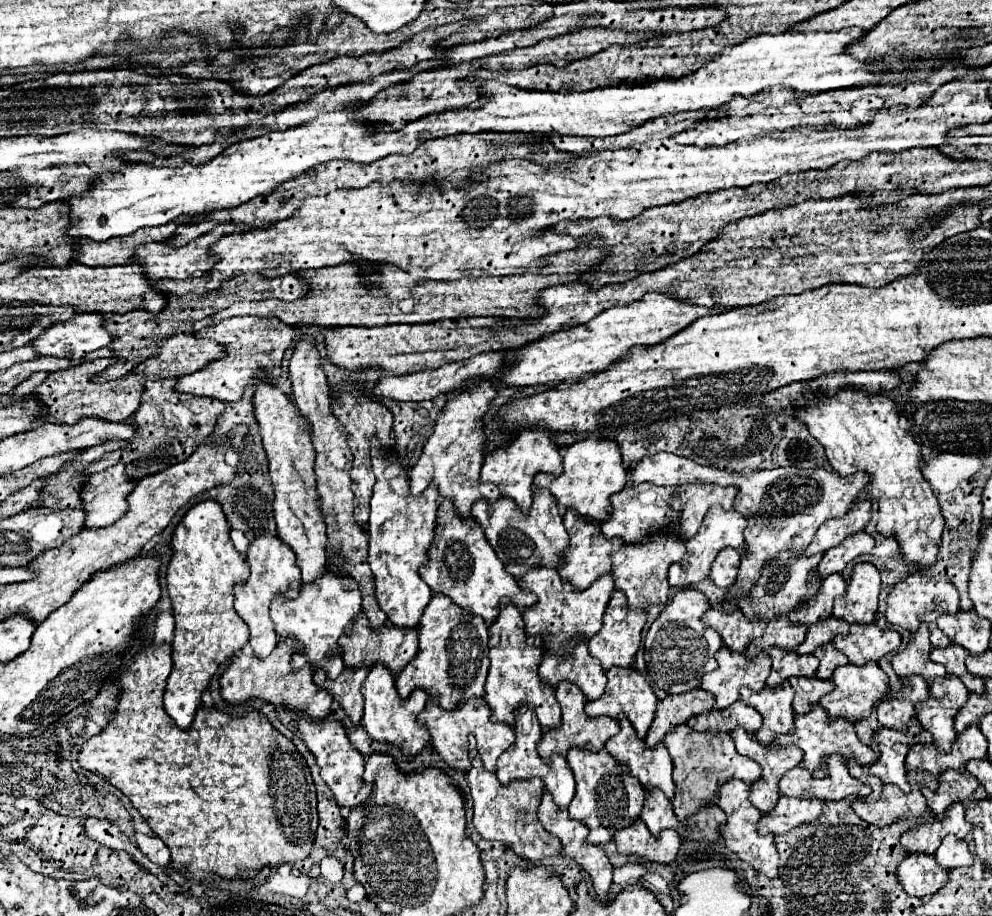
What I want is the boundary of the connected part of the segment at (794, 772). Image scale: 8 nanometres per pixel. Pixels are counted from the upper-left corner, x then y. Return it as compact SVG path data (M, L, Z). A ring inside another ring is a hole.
M830 754L822 760L822 768L826 770L826 778L814 778L804 766L796 766L790 772L786 772L786 776L782 776L780 780L780 792L788 794L788 796L798 796L798 798L820 798L820 800L842 800L842 798L856 798L858 790L860 790L860 782L856 778L852 778L848 774L848 766L844 762L842 756L838 754Z

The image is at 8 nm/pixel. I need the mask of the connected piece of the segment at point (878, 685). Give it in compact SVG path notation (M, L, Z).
M866 662L862 666L856 664L844 664L838 666L832 674L832 682L834 682L834 690L828 692L826 696L822 696L818 700L818 704L826 710L828 716L834 718L846 718L850 722L856 722L860 718L870 716L872 708L884 698L888 696L888 676L878 668L876 662Z

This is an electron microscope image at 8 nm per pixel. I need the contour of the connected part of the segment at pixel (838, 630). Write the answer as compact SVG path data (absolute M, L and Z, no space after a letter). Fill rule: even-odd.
M834 616L826 618L826 620L818 620L814 622L812 626L808 626L808 632L806 632L806 640L796 648L798 654L810 654L814 652L818 646L826 644L826 642L832 642L834 636L838 634L844 634L848 630L848 624L842 622L842 620L834 620Z

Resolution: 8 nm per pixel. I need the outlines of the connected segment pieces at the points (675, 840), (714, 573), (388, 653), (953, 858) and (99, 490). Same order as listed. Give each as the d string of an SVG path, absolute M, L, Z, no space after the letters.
M638 818L628 828L618 830L614 842L622 854L638 854L654 864L670 864L678 854L680 836L676 830L662 830L654 836Z
M724 548L718 552L710 566L710 580L718 588L728 588L734 584L738 576L738 566L740 566L740 552L736 548Z
M362 612L356 620L352 620L344 632L344 636L340 638L340 644L342 644L342 658L344 658L344 664L348 666L358 666L358 664L366 664L366 666L372 666L374 662L382 662L390 668L390 672L396 676L418 652L418 630L416 628L398 628L390 622L386 622L380 628L372 628L366 614Z
M948 834L946 840L942 840L942 844L934 856L936 856L938 864L944 866L946 870L952 870L958 866L972 866L972 862L974 862L974 858L968 850L968 844L960 838L956 838L954 834Z
M122 464L86 476L80 486L82 510L86 514L84 528L94 530L114 524L126 512L126 496L132 488L134 482L126 478Z

